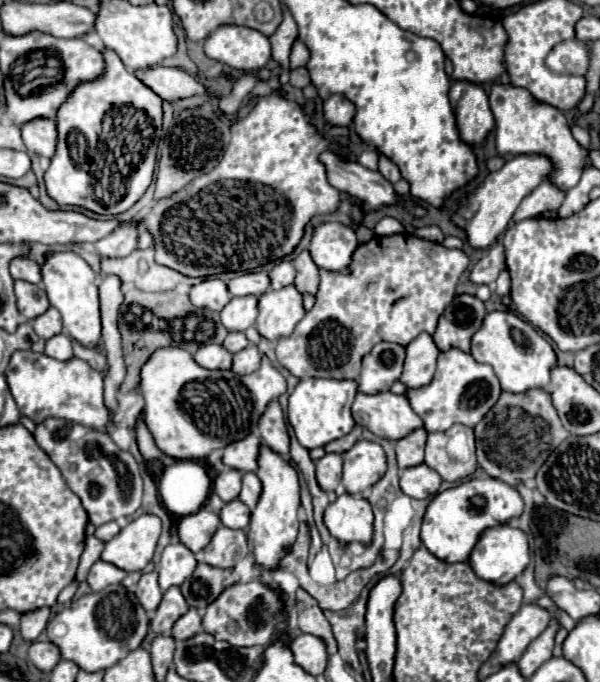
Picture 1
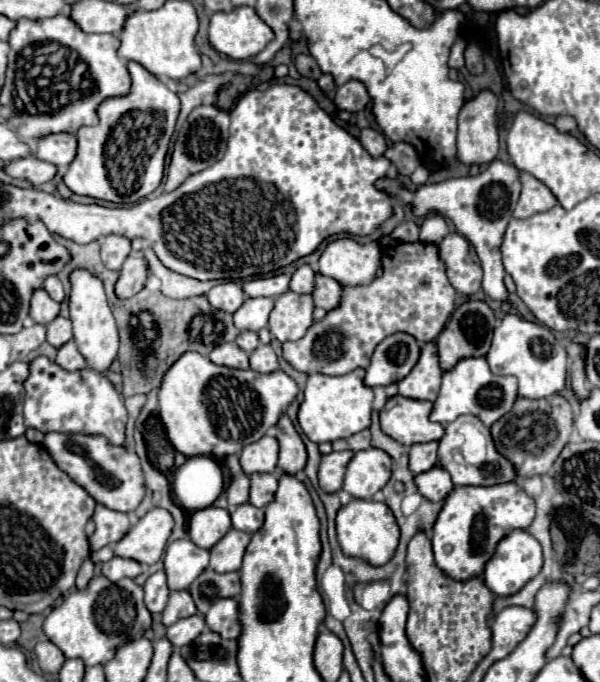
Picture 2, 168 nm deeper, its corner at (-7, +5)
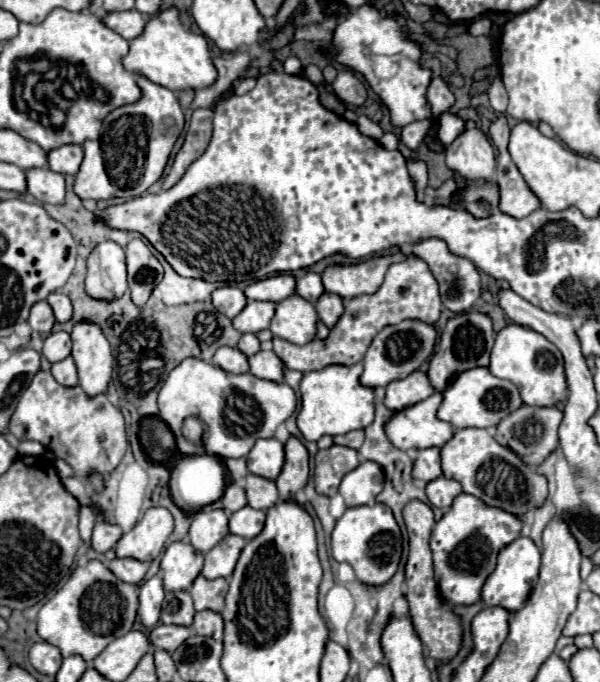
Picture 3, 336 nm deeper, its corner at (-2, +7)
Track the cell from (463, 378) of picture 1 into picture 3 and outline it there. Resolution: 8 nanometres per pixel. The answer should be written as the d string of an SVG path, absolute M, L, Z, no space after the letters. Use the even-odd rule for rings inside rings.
M476 367L460 373L454 381L448 383L442 395L444 395L444 401L438 409L438 417L442 421L452 423L454 429L464 429L464 427L490 429L490 427L496 427L506 415L522 407L516 385L512 385L512 381L492 377L492 373L486 367Z

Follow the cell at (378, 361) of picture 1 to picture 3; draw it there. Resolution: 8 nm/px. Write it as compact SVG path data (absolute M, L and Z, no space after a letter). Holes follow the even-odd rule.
M406 319L398 325L384 327L370 343L366 355L364 355L364 373L360 377L360 383L364 387L386 387L390 381L404 379L410 373L418 371L434 353L436 345L436 327L428 325L418 319Z

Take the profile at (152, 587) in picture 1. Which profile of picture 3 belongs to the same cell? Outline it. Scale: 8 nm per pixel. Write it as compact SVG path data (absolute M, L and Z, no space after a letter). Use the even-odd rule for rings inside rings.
M154 575L152 579L144 581L140 585L140 607L138 617L144 623L144 627L152 629L160 621L160 605L164 601L164 589L162 589L162 577Z

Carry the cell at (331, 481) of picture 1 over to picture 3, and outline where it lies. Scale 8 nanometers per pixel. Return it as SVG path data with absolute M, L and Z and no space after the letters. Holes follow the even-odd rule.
M332 445L324 451L318 451L314 461L316 461L314 469L316 491L326 497L336 495L342 477L360 465L358 451L342 445Z

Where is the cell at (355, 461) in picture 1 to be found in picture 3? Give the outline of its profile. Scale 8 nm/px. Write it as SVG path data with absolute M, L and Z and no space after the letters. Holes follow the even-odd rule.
M374 461L360 463L354 471L350 471L340 483L340 495L346 501L346 507L368 505L382 491L382 467Z

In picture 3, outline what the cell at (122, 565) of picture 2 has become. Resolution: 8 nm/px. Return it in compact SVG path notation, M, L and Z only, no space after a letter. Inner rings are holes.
M114 559L108 563L108 567L118 579L132 583L132 585L140 583L148 571L148 565L142 561L136 561L136 559Z

